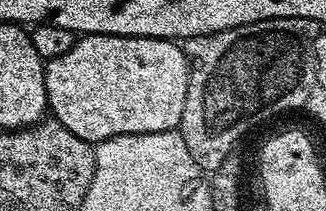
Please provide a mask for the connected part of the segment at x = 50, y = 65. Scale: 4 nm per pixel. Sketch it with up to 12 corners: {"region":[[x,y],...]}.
{"region":[[87,33],[45,62],[53,120],[91,143],[182,124],[177,40]]}

